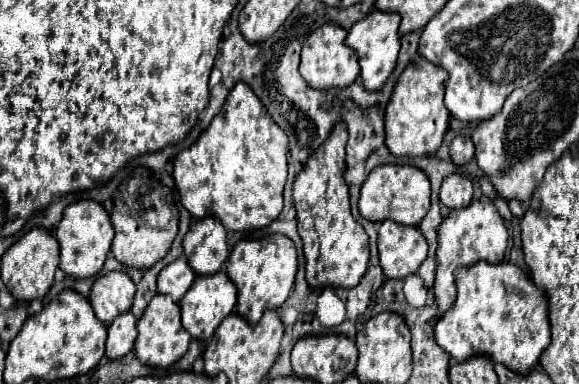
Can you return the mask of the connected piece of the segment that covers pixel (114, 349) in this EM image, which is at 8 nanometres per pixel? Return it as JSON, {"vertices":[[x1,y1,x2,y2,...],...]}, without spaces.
{"vertices":[[126,311,108,325,108,341,106,341,106,357,120,359,134,349,136,341,136,317]]}

